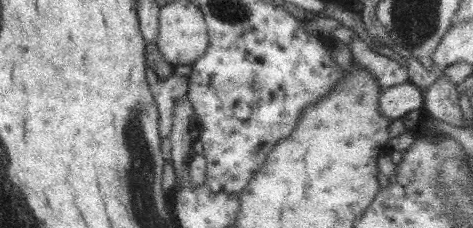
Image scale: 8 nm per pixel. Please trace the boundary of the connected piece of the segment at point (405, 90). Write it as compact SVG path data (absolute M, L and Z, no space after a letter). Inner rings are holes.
M410 82L383 89L379 96L379 110L386 118L401 118L424 106L423 92L424 89Z

